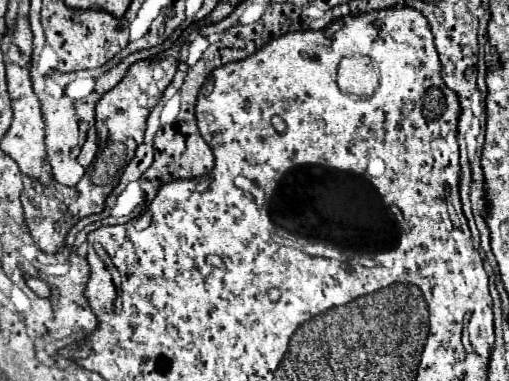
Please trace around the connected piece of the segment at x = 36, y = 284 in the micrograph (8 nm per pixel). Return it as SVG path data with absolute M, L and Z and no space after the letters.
M24 274L24 280L26 280L26 284L36 292L36 296L40 296L40 298L50 298L50 286L48 286L48 282L44 282L44 280L40 280L40 278L26 276L26 274Z

